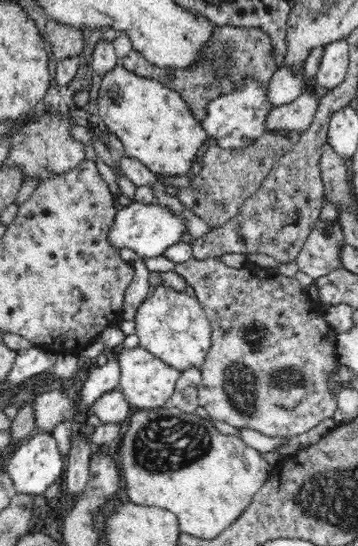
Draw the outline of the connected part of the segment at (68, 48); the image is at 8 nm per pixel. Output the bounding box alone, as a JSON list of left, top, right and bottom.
[45,17,83,60]

